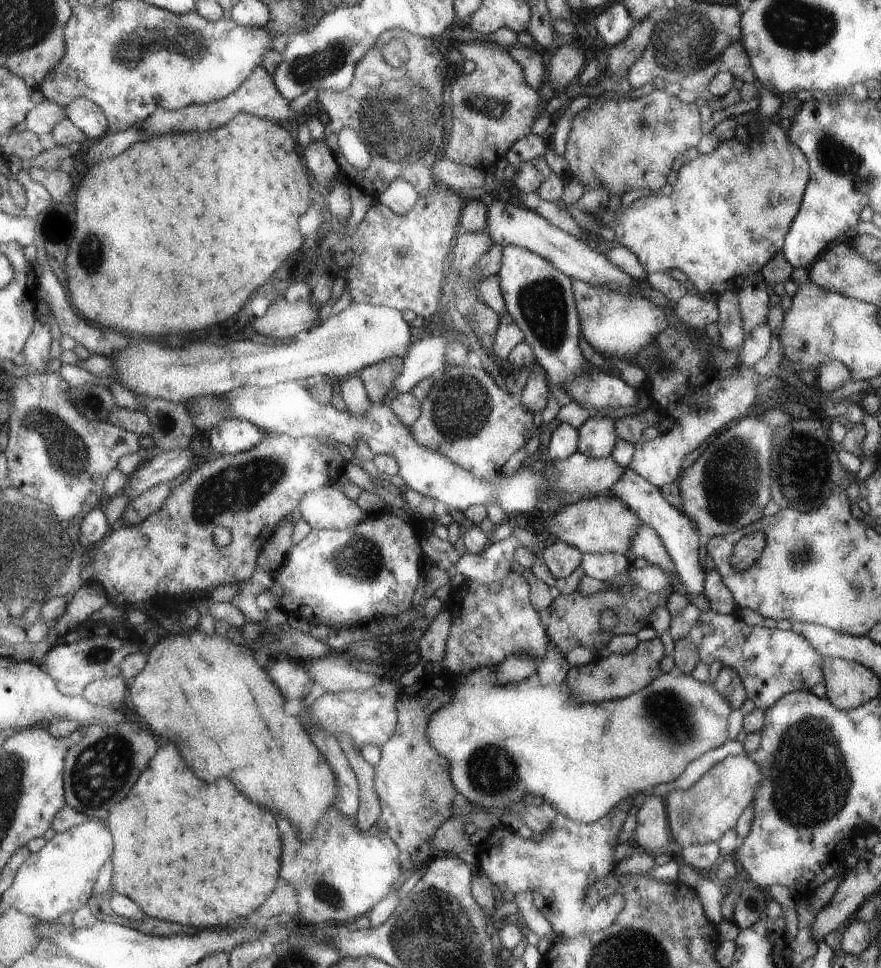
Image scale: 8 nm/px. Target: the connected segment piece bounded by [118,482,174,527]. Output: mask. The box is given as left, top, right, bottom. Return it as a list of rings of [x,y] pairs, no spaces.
[[[163,482],[151,490],[146,490],[145,494],[136,496],[135,500],[130,501],[129,506],[127,506],[118,527],[121,525],[129,526],[129,524],[138,525],[139,522],[143,522],[145,518],[157,512],[173,492],[174,488],[169,485],[170,482]]]

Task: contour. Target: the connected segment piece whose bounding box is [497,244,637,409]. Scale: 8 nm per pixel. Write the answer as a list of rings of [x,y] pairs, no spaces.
[[[513,244],[499,245],[502,266],[497,272],[504,310],[523,333],[534,360],[545,372],[551,388],[563,390],[577,405],[585,408],[625,408],[637,402],[637,391],[628,386],[618,373],[592,369],[579,348],[580,332],[571,279],[551,262]]]

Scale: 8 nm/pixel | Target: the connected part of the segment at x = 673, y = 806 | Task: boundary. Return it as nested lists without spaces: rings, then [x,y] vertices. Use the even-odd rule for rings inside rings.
[[[735,754],[714,763],[689,788],[669,790],[665,794],[664,814],[673,841],[681,847],[718,841],[727,830],[734,828],[741,812],[753,804],[759,780],[757,762]]]

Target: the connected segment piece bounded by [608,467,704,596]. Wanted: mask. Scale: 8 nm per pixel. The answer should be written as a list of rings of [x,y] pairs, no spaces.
[[[627,467],[625,469],[624,478],[619,478],[617,482],[613,483],[608,490],[608,494],[620,498],[628,508],[631,508],[637,514],[641,523],[645,523],[649,528],[655,530],[655,534],[663,544],[669,560],[673,562],[673,567],[683,588],[688,589],[691,596],[702,594],[704,574],[699,564],[699,558],[697,558],[697,548],[701,539],[697,536],[695,524],[691,524],[691,520],[683,512],[669,505],[661,497],[658,488],[649,484],[639,474],[635,474],[631,468]]]

